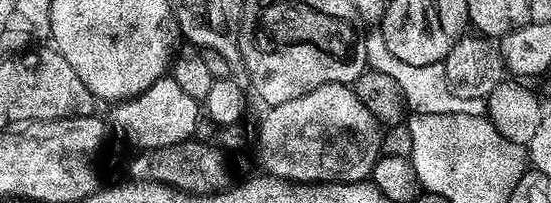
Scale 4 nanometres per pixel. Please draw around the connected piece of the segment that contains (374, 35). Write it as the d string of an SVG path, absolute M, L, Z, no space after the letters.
M379 25L370 26L366 30L365 44L367 45L366 66L375 72L387 73L400 81L400 87L404 89L406 106L414 114L465 114L485 115L488 112L488 102L485 99L461 99L448 87L446 69L442 62L432 63L427 66L409 66L399 61L387 47L383 31Z

